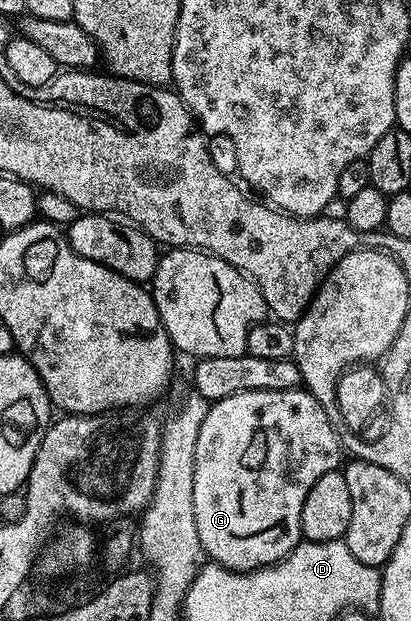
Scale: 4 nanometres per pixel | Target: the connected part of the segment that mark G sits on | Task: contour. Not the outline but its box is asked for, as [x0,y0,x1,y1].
[193,390,342,572]

